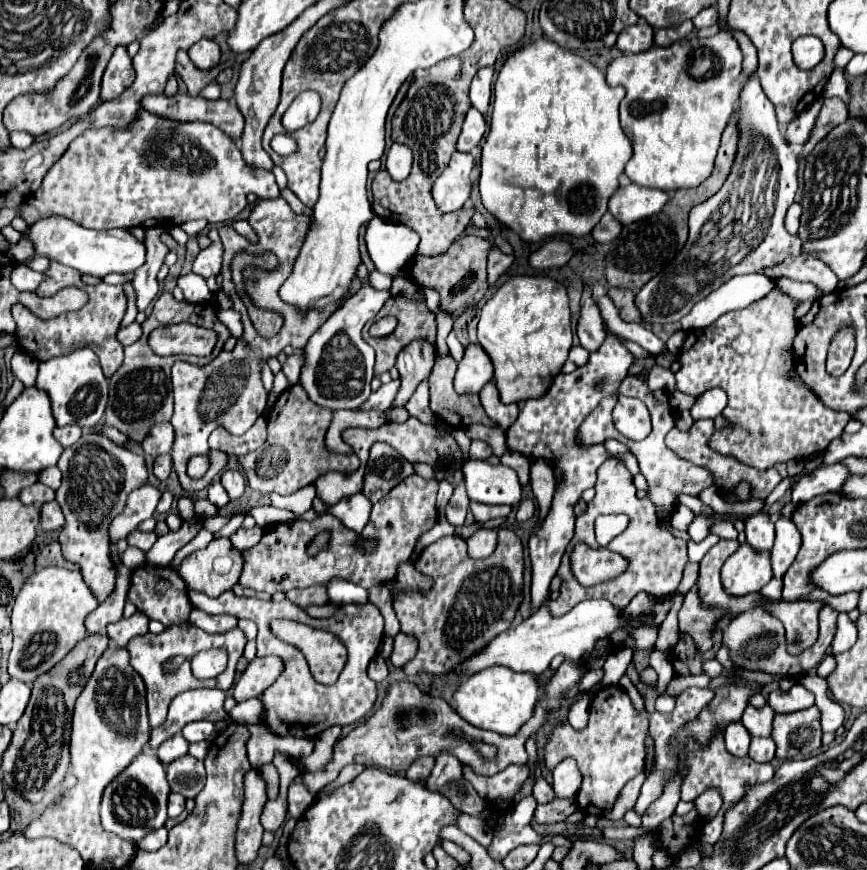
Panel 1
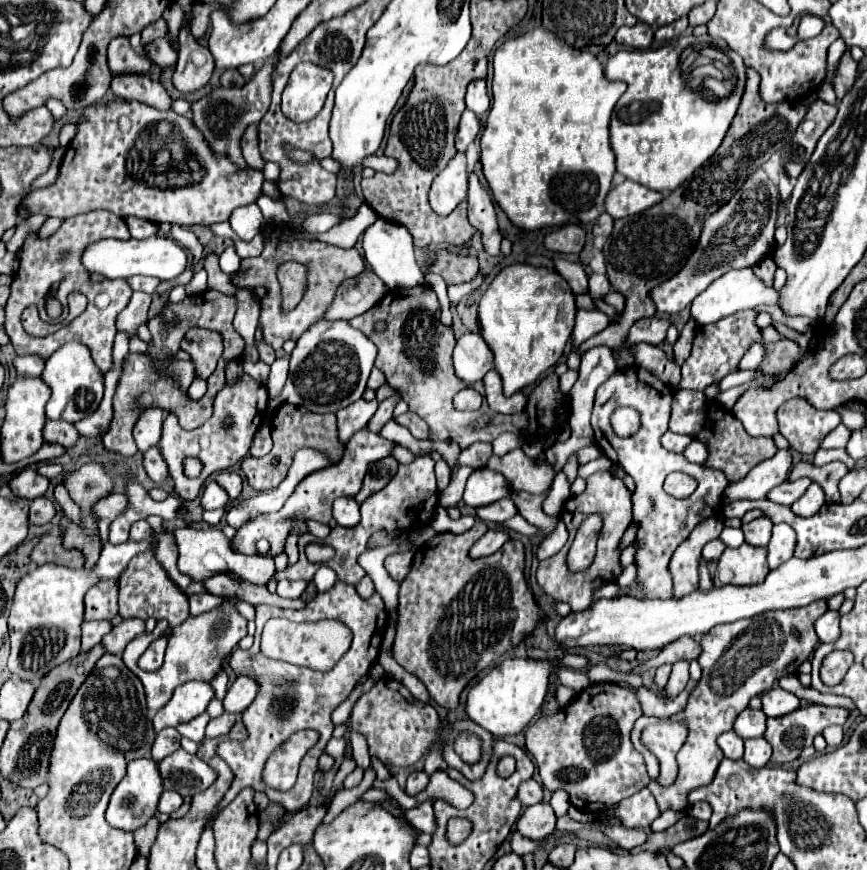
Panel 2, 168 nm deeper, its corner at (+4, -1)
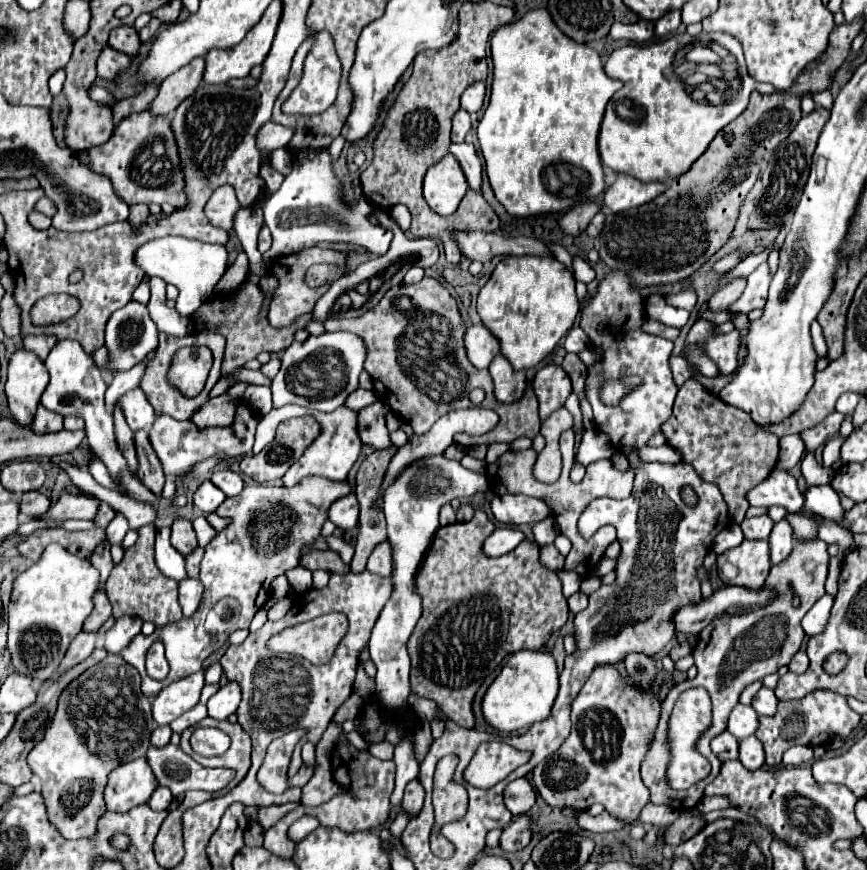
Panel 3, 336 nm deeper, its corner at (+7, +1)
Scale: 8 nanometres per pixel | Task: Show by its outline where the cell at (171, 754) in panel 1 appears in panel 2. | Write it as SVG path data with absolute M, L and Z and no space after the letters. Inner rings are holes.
M164 728L164 730L156 736L156 740L154 740L152 758L154 758L156 762L160 762L160 760L164 760L168 754L176 752L176 750L180 748L180 738L182 738L182 736L178 734L176 728Z

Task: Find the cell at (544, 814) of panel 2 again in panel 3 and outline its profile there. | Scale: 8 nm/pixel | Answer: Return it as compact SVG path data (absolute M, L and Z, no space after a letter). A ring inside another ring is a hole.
M519 816L513 820L501 834L499 846L503 852L517 852L531 842L531 820L527 816Z

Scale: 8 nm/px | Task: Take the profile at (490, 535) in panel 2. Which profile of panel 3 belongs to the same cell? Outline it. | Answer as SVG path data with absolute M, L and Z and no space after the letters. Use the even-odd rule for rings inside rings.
M497 528L483 544L483 550L487 556L503 556L517 548L525 540L525 534L517 528Z

